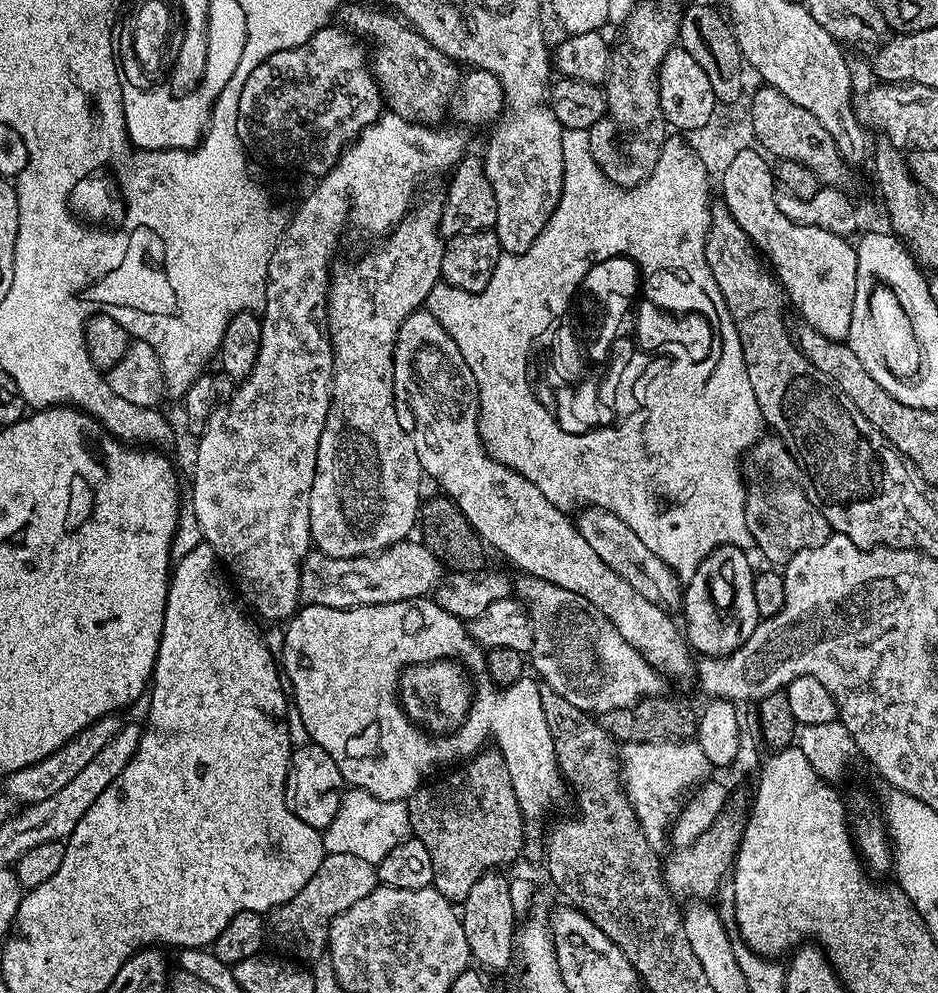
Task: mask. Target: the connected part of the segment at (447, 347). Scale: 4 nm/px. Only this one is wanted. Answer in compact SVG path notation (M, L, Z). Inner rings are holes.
M429 310L411 312L400 324L394 342L392 355L393 389L408 403L412 416L417 420L414 439L416 453L420 459L420 467L425 477L433 476L440 483L439 491L448 496L466 514L470 526L479 534L489 549L497 548L512 564L517 564L524 572L545 580L552 588L565 588L581 596L584 592L596 592L596 576L608 576L608 580L616 580L618 574L610 570L590 550L586 538L582 538L575 523L553 501L547 500L525 476L509 467L486 447L485 437L481 433L480 400L478 382L470 367L466 366L466 358L462 358L462 350L458 350L458 342L444 329L442 322Z

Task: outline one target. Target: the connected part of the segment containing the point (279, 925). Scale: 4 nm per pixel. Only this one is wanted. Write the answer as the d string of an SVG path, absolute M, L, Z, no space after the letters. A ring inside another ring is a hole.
M354 854L325 855L322 866L318 866L318 874L314 874L290 902L267 913L266 932L271 943L272 940L276 943L275 951L296 962L325 959L328 928L340 914L350 910L356 902L362 902L362 898L377 887L376 865L366 862L366 858L354 858Z

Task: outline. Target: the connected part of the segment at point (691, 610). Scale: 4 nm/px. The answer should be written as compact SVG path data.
M732 544L714 549L694 570L694 578L682 592L688 640L707 657L723 656L740 648L762 620L756 601L756 577L749 553Z

